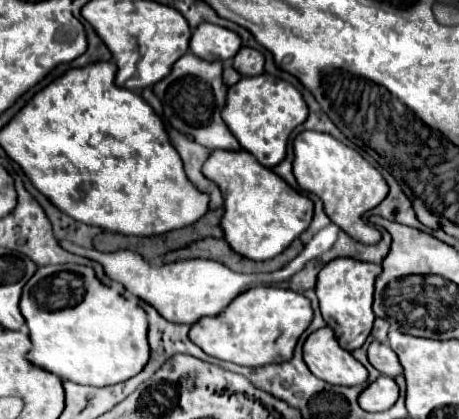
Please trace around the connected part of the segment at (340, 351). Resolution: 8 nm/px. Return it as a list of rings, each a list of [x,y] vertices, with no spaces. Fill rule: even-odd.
[[[324,326],[312,332],[304,342],[304,362],[310,372],[328,384],[356,386],[364,384],[368,370],[344,348],[340,348],[332,328]]]

